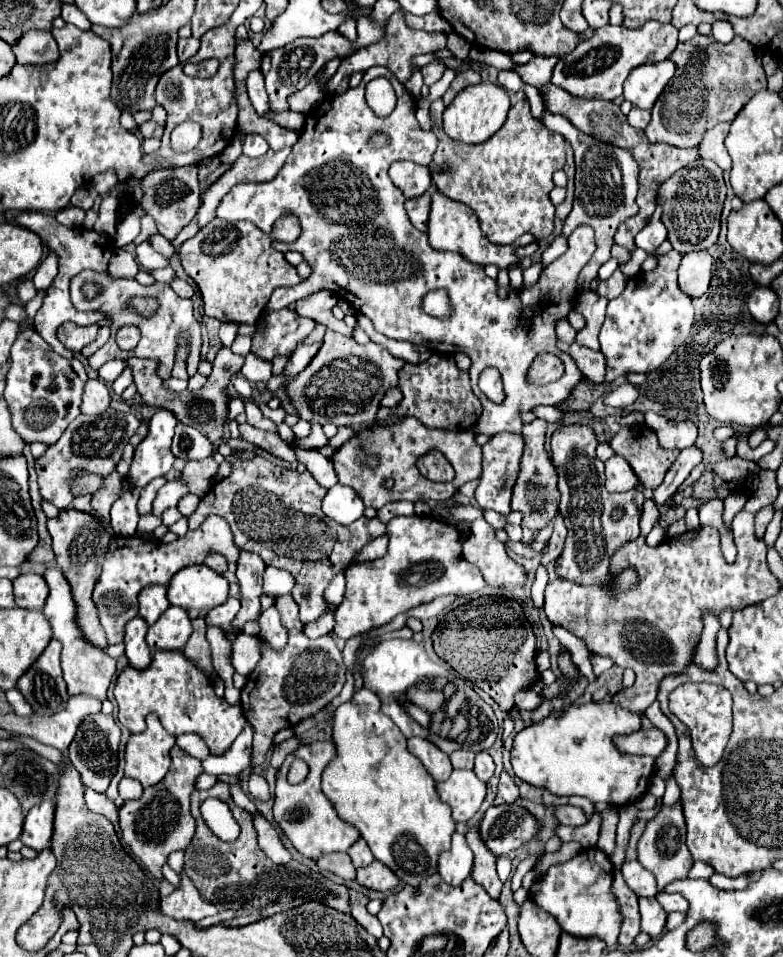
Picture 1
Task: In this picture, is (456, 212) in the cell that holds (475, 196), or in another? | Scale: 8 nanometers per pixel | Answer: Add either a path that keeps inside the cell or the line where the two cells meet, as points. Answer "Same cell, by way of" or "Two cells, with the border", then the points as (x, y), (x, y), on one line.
Two cells, with the border (433, 187), (437, 188), (447, 197), (468, 205), (477, 214), (484, 236), (495, 245), (503, 245)

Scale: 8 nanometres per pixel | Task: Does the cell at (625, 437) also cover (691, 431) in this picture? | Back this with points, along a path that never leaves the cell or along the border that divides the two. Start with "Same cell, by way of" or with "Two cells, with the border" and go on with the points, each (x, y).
Two cells, with the border (644, 422), (650, 429), (653, 429), (661, 447), (670, 451), (671, 449), (679, 449), (680, 451)

